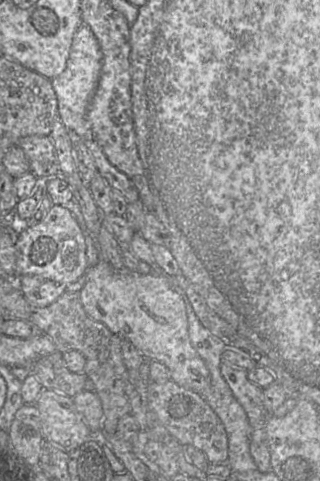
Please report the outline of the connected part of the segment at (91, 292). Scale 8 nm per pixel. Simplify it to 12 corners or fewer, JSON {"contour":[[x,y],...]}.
{"contour":[[90,266],[90,318],[200,395],[210,371],[174,277]]}

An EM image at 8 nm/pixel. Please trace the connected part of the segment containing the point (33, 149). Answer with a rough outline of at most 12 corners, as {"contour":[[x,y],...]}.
{"contour":[[22,138],[16,147],[39,178],[61,177],[53,141]]}

